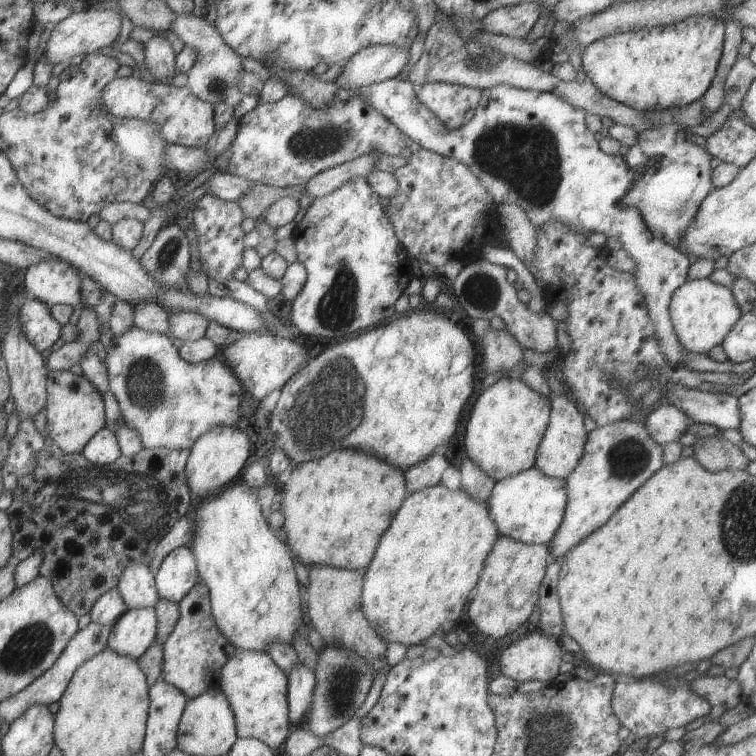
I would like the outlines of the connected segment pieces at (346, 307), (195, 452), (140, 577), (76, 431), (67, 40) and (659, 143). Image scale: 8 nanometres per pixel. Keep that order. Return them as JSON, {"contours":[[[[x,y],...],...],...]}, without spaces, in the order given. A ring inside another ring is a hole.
{"contours":[[[[366,177],[346,182],[334,192],[315,198],[302,221],[296,225],[293,237],[298,261],[307,270],[307,281],[292,304],[292,322],[302,334],[344,340],[348,334],[382,325],[398,315],[394,304],[413,279],[414,267],[382,208],[379,196],[372,190]]],[[[214,426],[202,434],[192,447],[186,465],[186,482],[194,502],[220,493],[240,474],[251,460],[250,440],[245,432],[236,426]]],[[[130,564],[118,581],[118,590],[129,609],[155,608],[160,600],[155,571],[146,564]]],[[[49,371],[47,376],[46,435],[66,454],[81,453],[88,441],[106,426],[104,399],[96,387],[72,371]]],[[[114,3],[90,6],[88,10],[72,13],[52,27],[51,36],[43,51],[47,63],[60,64],[68,62],[80,54],[96,53],[110,47],[120,36],[122,16],[114,9]]],[[[679,124],[646,128],[644,132],[638,132],[638,144],[631,146],[623,156],[632,170],[636,170],[639,163],[657,160],[652,166],[644,167],[644,174],[632,184],[624,201],[640,210],[642,220],[654,236],[675,249],[682,244],[682,234],[692,226],[702,201],[715,189],[710,164],[713,156],[704,147],[694,144],[692,136],[689,127]]]]}

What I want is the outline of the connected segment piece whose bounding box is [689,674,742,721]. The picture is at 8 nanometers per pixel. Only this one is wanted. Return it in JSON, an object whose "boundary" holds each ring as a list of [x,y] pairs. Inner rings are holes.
{"boundary":[[[700,675],[689,685],[694,694],[711,703],[712,710],[707,719],[710,721],[718,721],[724,712],[728,712],[740,702],[742,696],[742,688],[737,679],[728,679],[724,675],[719,677]]]}

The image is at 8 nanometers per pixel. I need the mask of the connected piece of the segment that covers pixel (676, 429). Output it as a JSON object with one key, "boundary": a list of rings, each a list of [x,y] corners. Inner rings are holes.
{"boundary":[[[666,403],[648,414],[642,423],[650,438],[653,438],[654,442],[664,445],[678,441],[690,422],[691,420],[683,410]]]}

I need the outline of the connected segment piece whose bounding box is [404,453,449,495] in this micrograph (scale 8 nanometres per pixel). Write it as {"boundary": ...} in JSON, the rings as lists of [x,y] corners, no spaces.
{"boundary":[[[436,453],[432,454],[430,458],[426,458],[424,462],[411,466],[404,473],[408,495],[414,494],[414,492],[418,492],[422,488],[438,486],[442,474],[448,466],[446,456],[439,456]]]}

